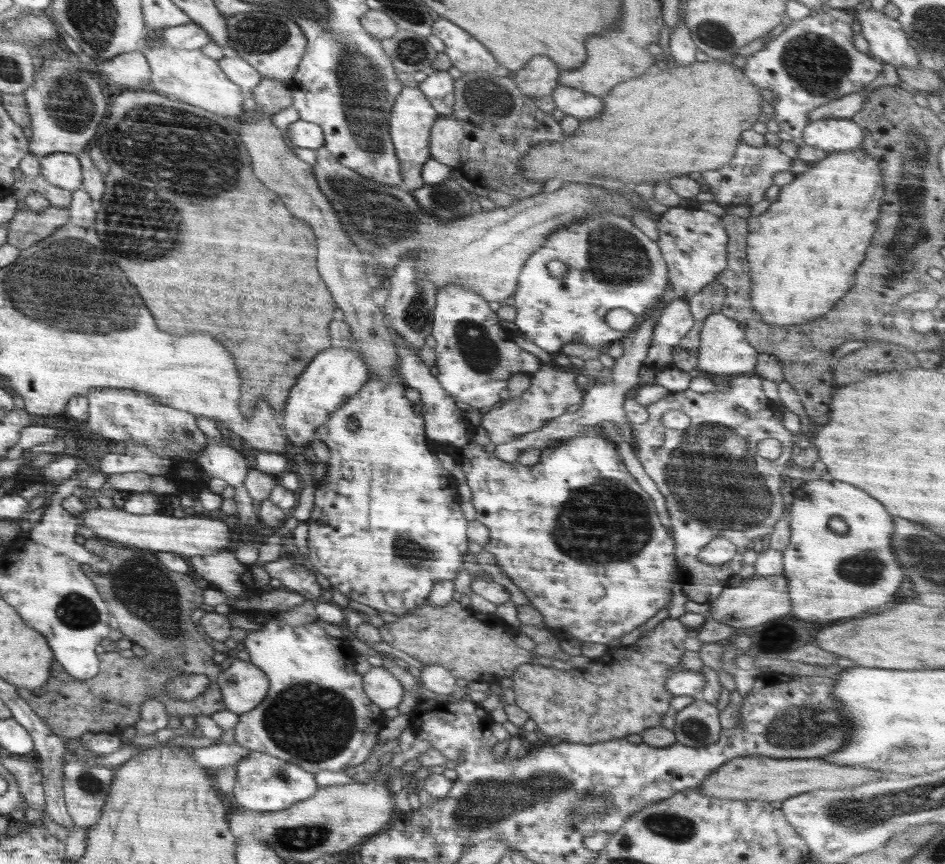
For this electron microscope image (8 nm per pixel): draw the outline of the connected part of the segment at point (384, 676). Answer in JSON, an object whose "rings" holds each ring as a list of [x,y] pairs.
{"rings":[[[372,667],[362,675],[365,695],[381,709],[397,708],[402,700],[400,681],[387,668]]]}

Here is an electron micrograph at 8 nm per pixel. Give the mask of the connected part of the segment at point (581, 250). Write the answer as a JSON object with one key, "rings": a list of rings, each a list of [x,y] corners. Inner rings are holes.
{"rings":[[[594,216],[582,222],[580,226],[560,228],[552,232],[552,236],[532,253],[520,271],[513,294],[517,310],[514,323],[528,341],[532,341],[550,356],[570,342],[604,349],[614,342],[621,342],[627,336],[627,332],[622,333],[621,330],[614,330],[608,326],[605,321],[608,312],[614,308],[625,308],[636,318],[647,316],[656,300],[669,293],[667,266],[657,242],[646,236],[631,219]],[[552,260],[563,262],[566,266],[567,270],[562,276],[550,274],[547,262]]]}

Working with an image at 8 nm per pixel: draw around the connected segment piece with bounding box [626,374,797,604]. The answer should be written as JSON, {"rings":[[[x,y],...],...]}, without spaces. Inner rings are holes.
{"rings":[[[755,374],[736,375],[730,381],[729,378],[725,380],[725,387],[720,386],[717,392],[711,394],[699,394],[689,389],[670,393],[647,407],[648,421],[642,424],[632,422],[626,429],[628,439],[635,442],[636,457],[643,470],[666,499],[666,511],[672,523],[673,540],[676,542],[677,582],[683,585],[682,590],[689,600],[698,604],[710,603],[718,598],[727,587],[727,581],[741,570],[742,553],[748,548],[748,544],[760,540],[764,534],[770,534],[774,530],[774,524],[784,514],[785,502],[780,496],[780,476],[782,470],[791,464],[797,446],[792,441],[792,433],[782,425],[782,412],[778,405],[764,395],[762,379]],[[672,410],[686,413],[691,420],[690,426],[684,430],[666,428],[660,419],[664,413]],[[765,438],[776,438],[782,443],[782,453],[776,460],[766,460],[758,455],[757,444]],[[719,536],[727,538],[738,548],[733,560],[724,565],[700,562],[698,551]]]}

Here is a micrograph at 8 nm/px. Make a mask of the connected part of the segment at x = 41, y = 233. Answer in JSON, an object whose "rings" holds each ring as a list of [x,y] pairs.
{"rings":[[[48,206],[40,212],[30,208],[17,209],[9,220],[7,243],[24,250],[38,241],[49,237],[69,220],[70,208],[56,208]]]}

